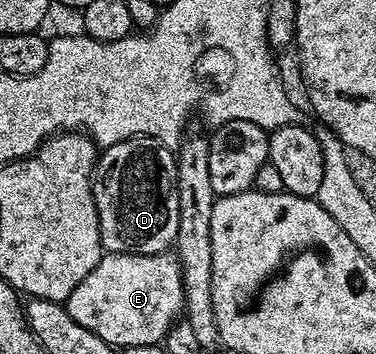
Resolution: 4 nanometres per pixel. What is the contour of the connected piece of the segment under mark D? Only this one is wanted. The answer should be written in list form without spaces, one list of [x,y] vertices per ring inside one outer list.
[[[147,136],[116,142],[94,165],[94,201],[106,252],[151,256],[173,245],[180,222],[178,162],[175,153]]]

